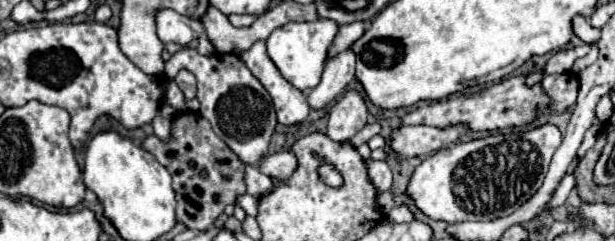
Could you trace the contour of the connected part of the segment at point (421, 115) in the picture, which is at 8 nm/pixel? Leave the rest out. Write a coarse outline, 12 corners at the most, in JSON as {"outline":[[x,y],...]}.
{"outline":[[509,76],[419,106],[403,124],[473,132],[531,124],[551,110],[541,84]]}

